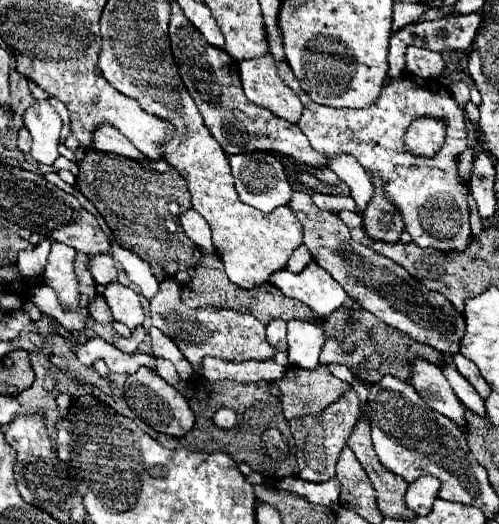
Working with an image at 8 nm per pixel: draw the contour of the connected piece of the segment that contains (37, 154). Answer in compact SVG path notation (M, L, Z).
M43 100L43 102L33 102L25 112L23 120L25 128L33 136L33 146L31 146L33 160L53 166L55 158L59 156L57 152L59 134L61 134L59 114Z

